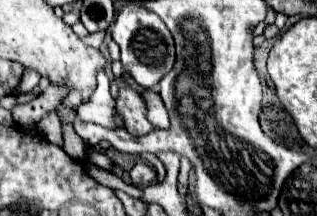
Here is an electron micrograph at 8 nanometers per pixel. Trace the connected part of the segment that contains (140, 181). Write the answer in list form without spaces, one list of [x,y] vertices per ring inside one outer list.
[[[138,162],[132,170],[130,170],[130,176],[132,176],[132,182],[136,186],[148,186],[156,180],[156,172],[144,164],[144,162]]]

